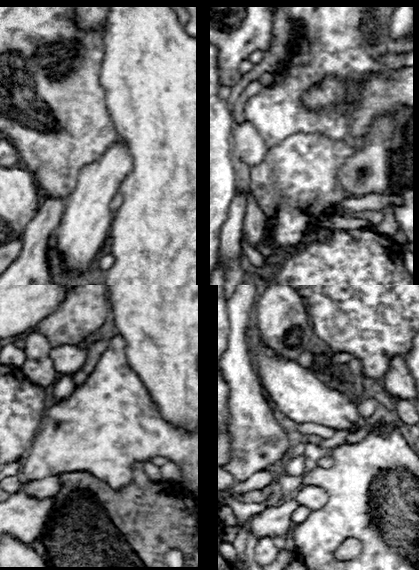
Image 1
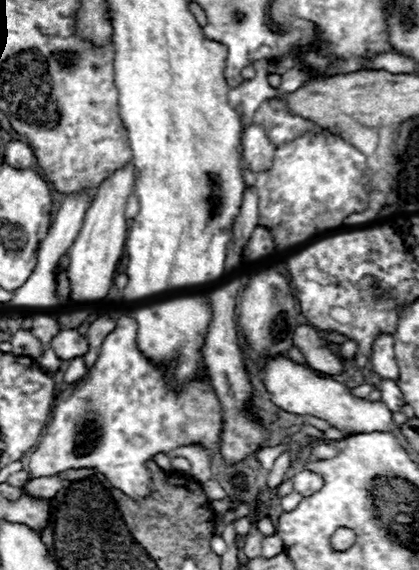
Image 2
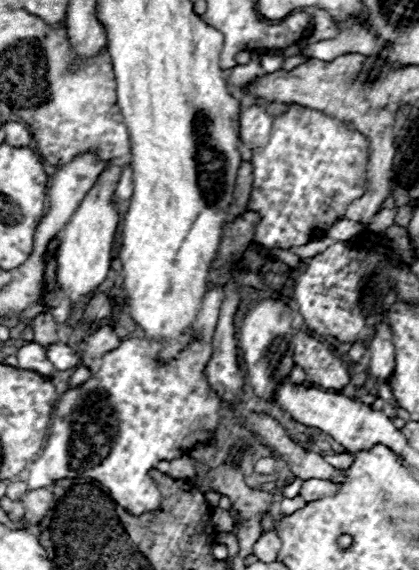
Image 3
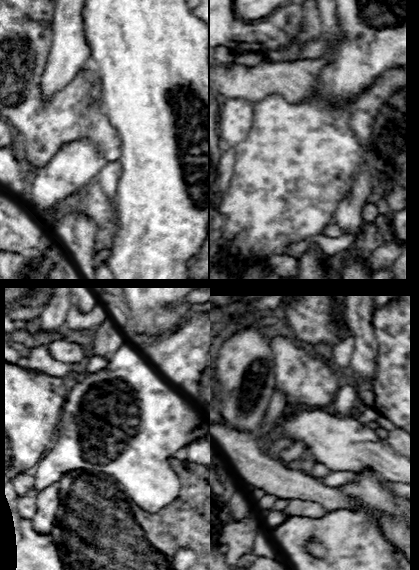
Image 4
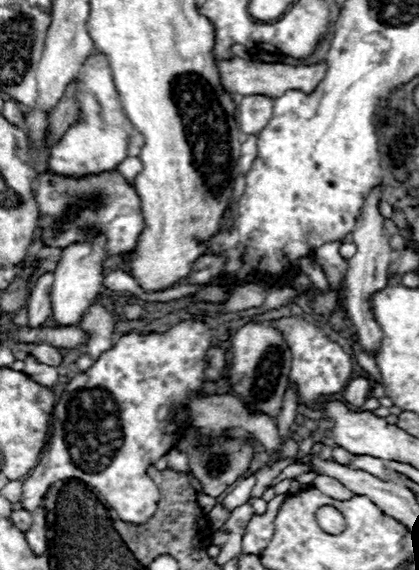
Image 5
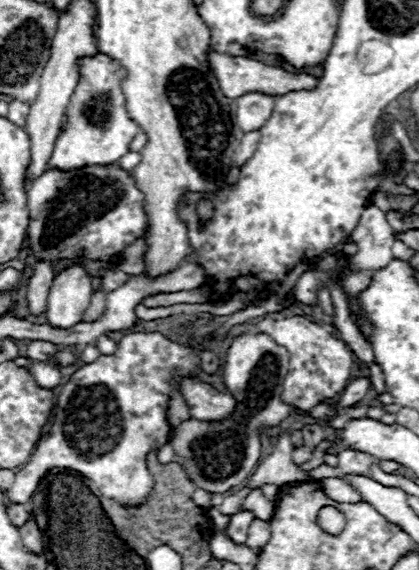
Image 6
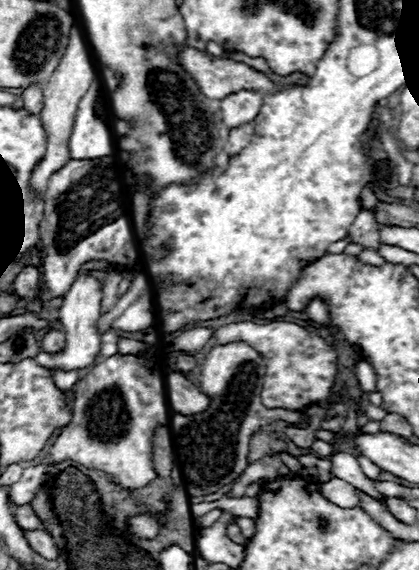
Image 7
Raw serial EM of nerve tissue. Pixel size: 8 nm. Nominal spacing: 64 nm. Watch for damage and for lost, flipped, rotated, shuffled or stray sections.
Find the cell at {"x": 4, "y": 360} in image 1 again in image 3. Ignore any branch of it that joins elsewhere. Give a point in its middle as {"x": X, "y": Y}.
{"x": 32, "y": 356}

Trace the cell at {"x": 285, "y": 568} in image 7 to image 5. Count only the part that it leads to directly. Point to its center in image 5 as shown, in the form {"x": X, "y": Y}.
{"x": 315, "y": 565}

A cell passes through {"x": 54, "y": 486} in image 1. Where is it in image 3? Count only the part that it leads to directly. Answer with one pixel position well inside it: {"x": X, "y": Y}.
{"x": 37, "y": 503}

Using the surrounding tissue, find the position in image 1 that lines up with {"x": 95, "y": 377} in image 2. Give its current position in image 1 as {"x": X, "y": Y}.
{"x": 85, "y": 387}

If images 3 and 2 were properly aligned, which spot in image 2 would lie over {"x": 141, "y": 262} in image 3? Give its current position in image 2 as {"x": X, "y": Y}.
{"x": 145, "y": 284}

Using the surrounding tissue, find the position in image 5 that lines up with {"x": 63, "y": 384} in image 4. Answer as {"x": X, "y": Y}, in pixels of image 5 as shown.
{"x": 53, "y": 391}

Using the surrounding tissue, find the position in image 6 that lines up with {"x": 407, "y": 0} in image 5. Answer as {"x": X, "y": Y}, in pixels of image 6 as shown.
{"x": 408, "y": 8}

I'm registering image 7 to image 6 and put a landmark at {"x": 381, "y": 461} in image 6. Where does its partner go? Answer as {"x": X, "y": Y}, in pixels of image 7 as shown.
{"x": 370, "y": 463}

